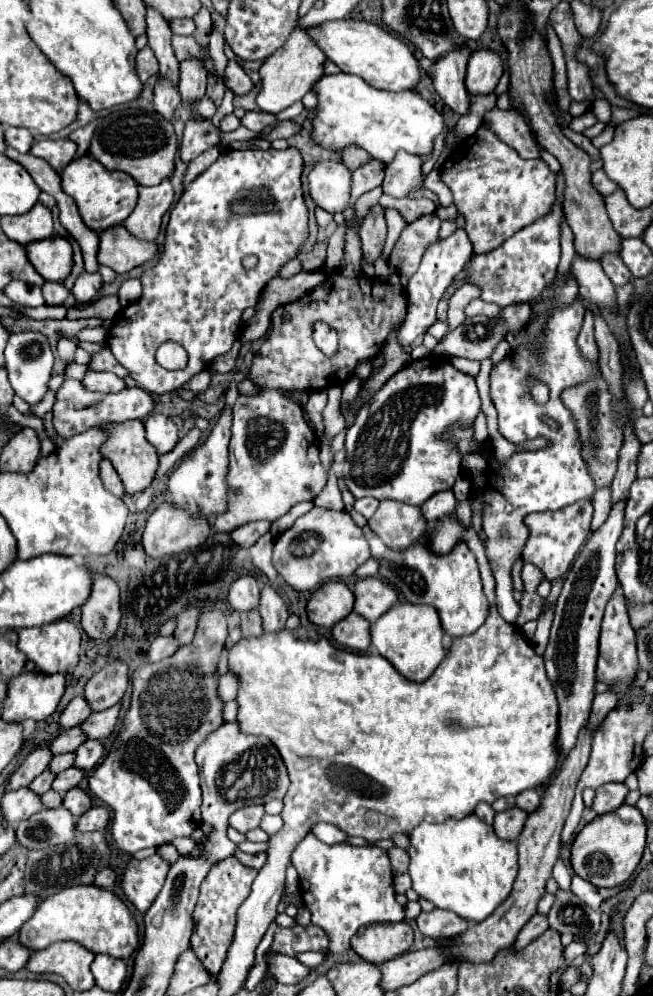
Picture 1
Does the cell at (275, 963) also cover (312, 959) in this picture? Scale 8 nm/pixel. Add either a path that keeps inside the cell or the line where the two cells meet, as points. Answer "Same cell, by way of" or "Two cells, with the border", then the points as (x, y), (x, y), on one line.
Two cells, with the border (295, 957), (302, 964), (304, 964), (304, 966), (308, 966), (308, 968), (311, 968), (312, 970)

